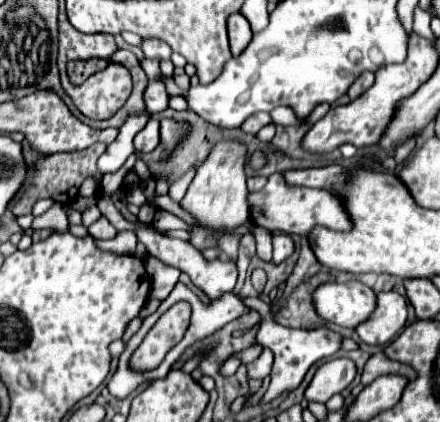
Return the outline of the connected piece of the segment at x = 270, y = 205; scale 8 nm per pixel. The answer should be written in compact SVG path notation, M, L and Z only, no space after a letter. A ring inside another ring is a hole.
M277 172L267 178L267 184L257 190L249 192L247 196L251 220L257 222L257 226L267 228L273 232L273 228L297 236L307 236L313 226L325 226L331 230L351 230L351 220L343 210L343 202L327 190L313 190L313 188L291 188L285 184L283 176Z

